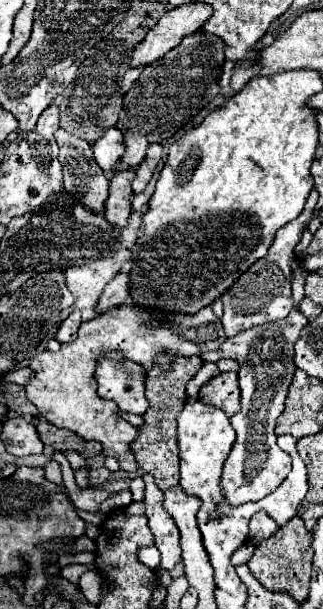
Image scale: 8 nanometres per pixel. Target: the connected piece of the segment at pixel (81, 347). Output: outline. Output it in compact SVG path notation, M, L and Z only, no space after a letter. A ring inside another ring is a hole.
M133 303L113 307L113 311L105 311L105 315L83 321L77 339L63 343L57 353L43 351L31 359L35 377L31 377L25 385L27 399L47 417L49 423L71 429L87 441L99 441L105 447L105 455L119 459L121 469L135 471L137 461L133 459L131 443L137 439L137 429L120 418L120 410L113 401L101 399L97 395L95 367L99 357L119 349L125 353L125 359L139 363L143 373L149 375L153 367L169 371L173 359L179 355L191 357L205 351L215 351L225 339L227 337L221 321L211 311L211 307L203 307L197 311L197 315L161 315L161 311L141 311L141 307L133 307Z

